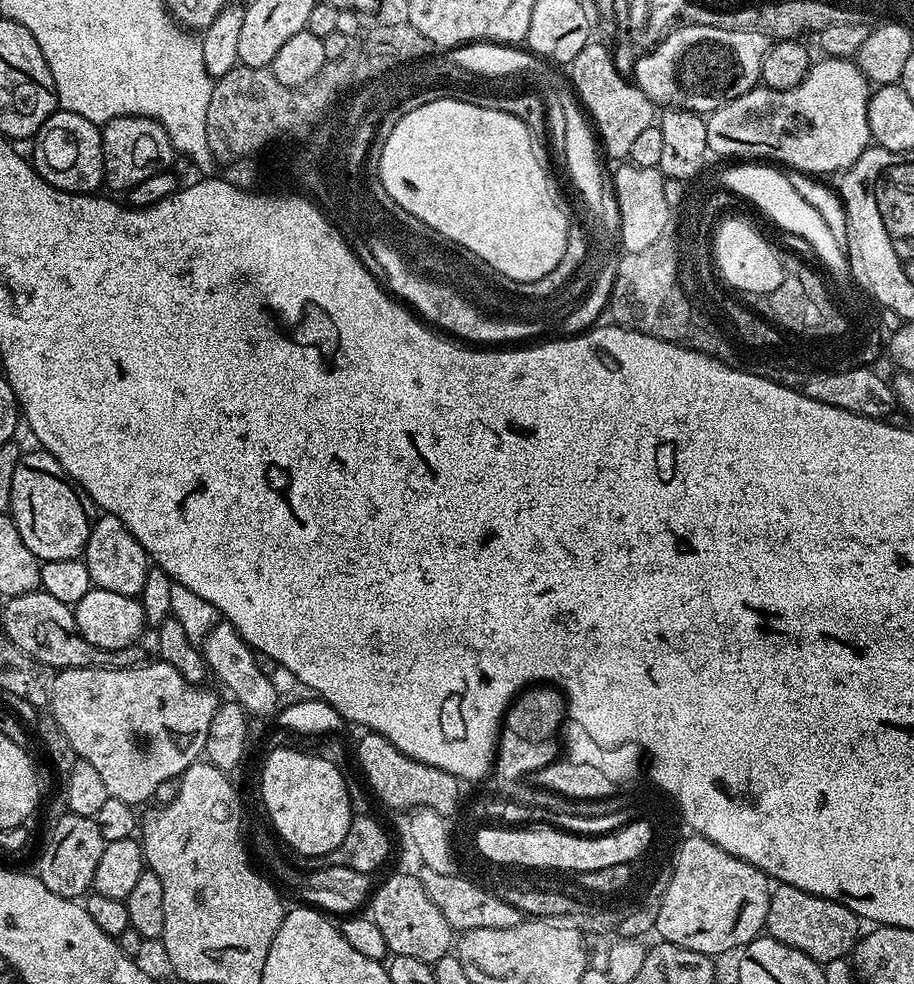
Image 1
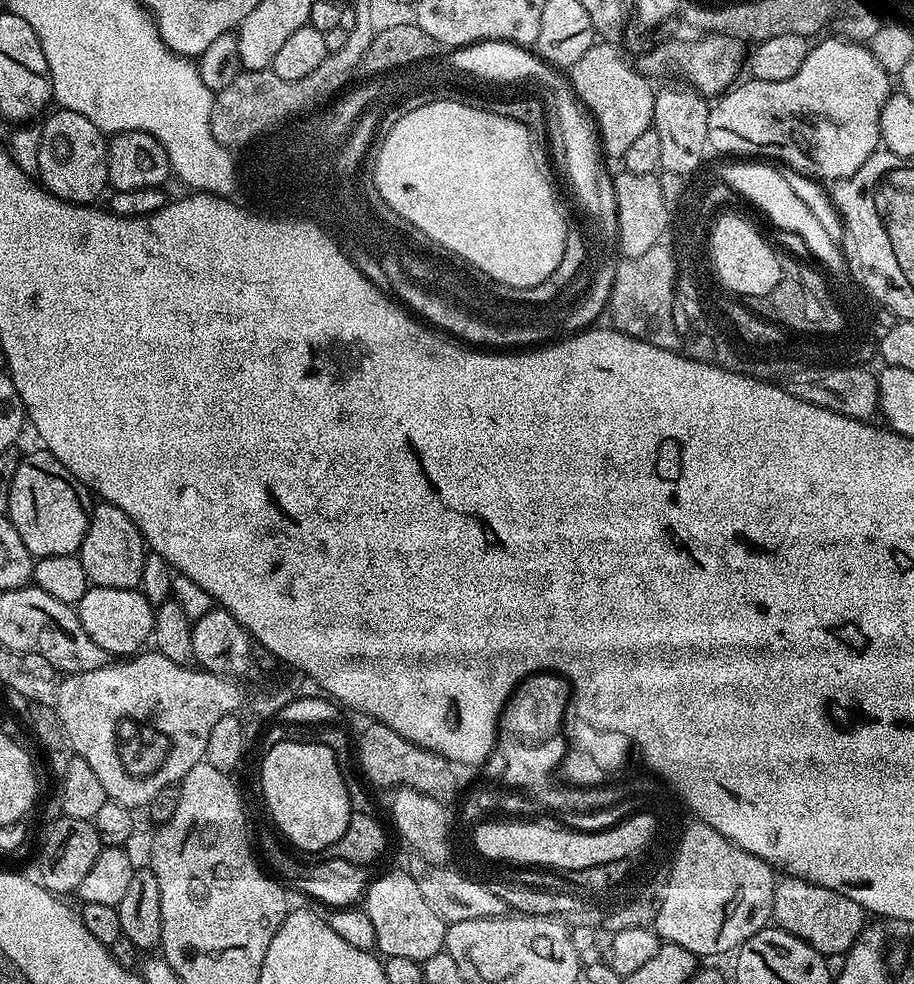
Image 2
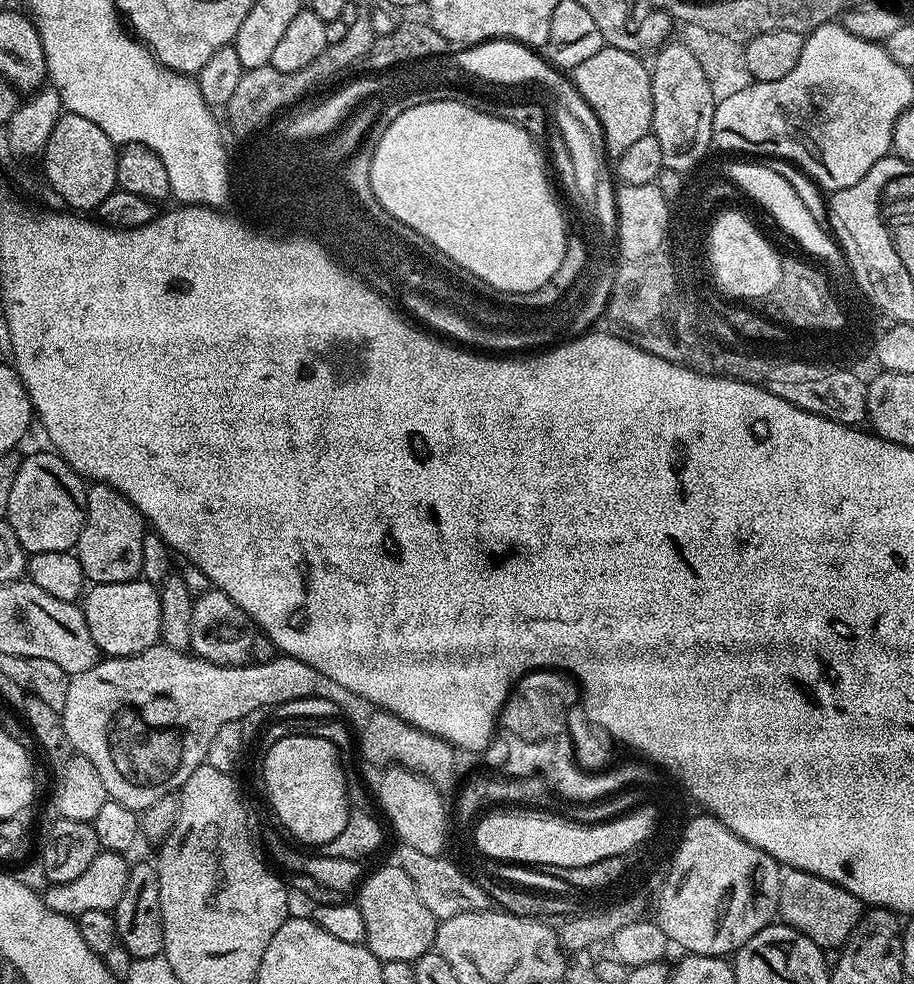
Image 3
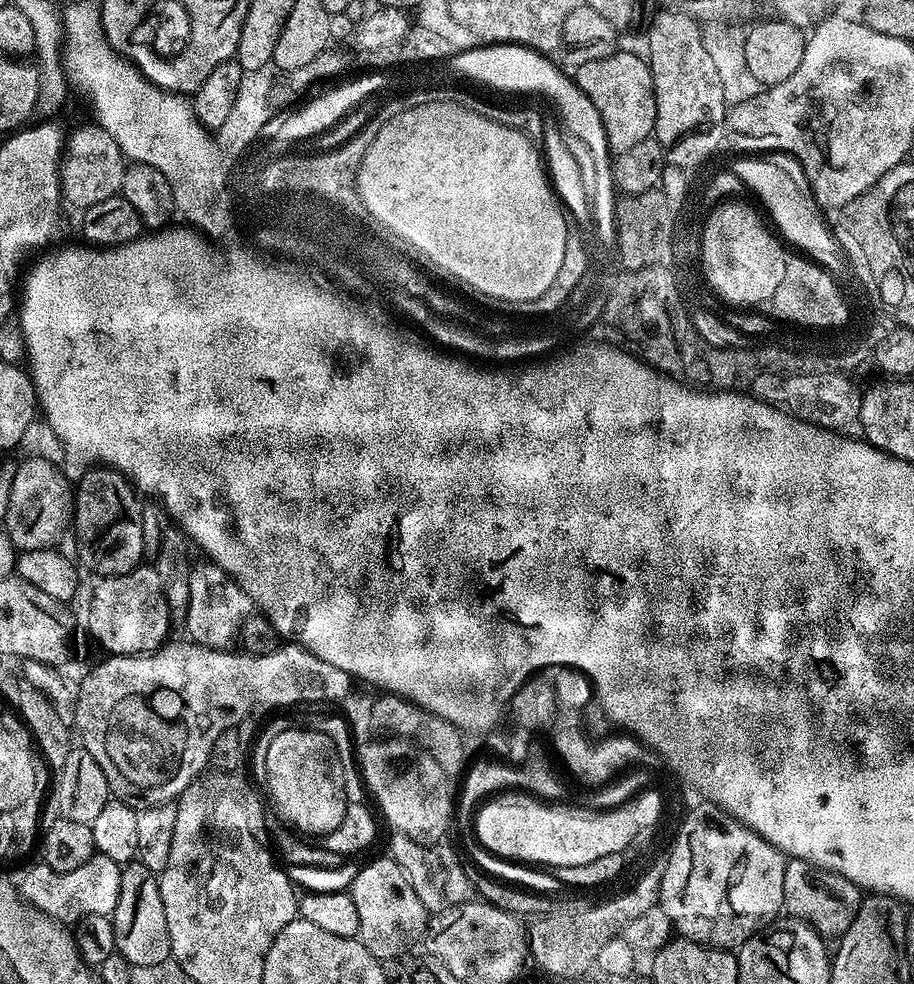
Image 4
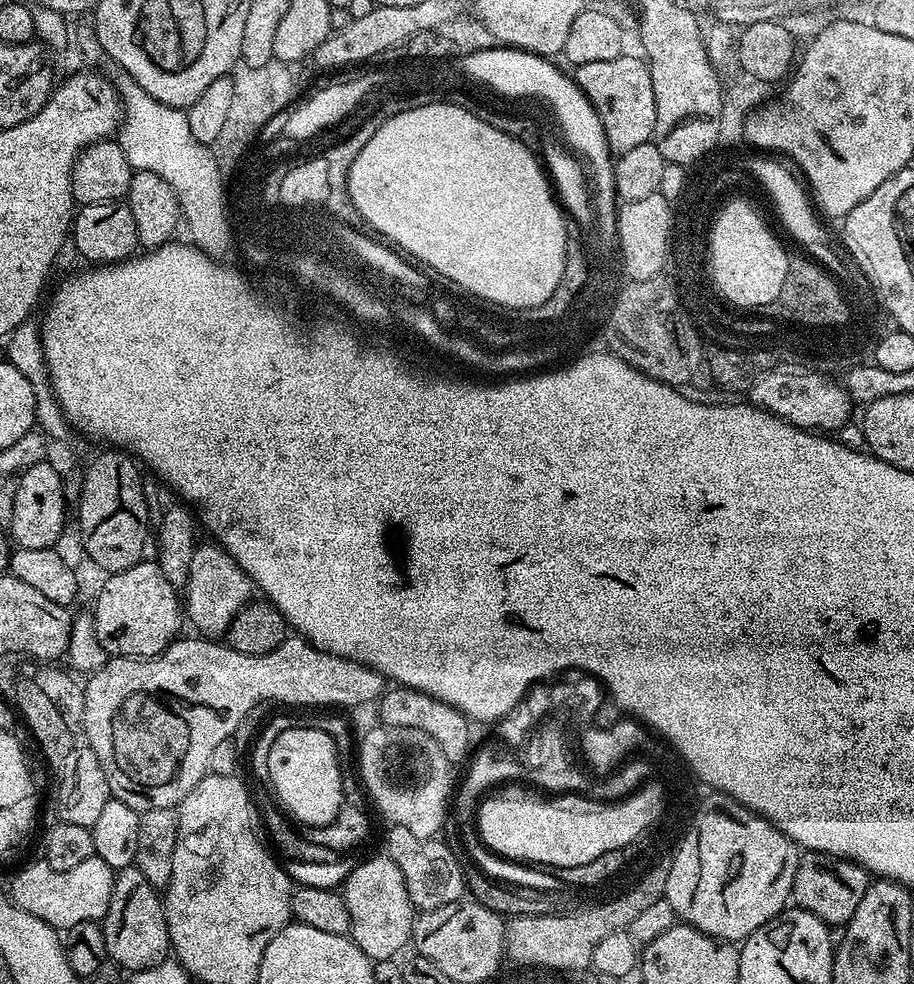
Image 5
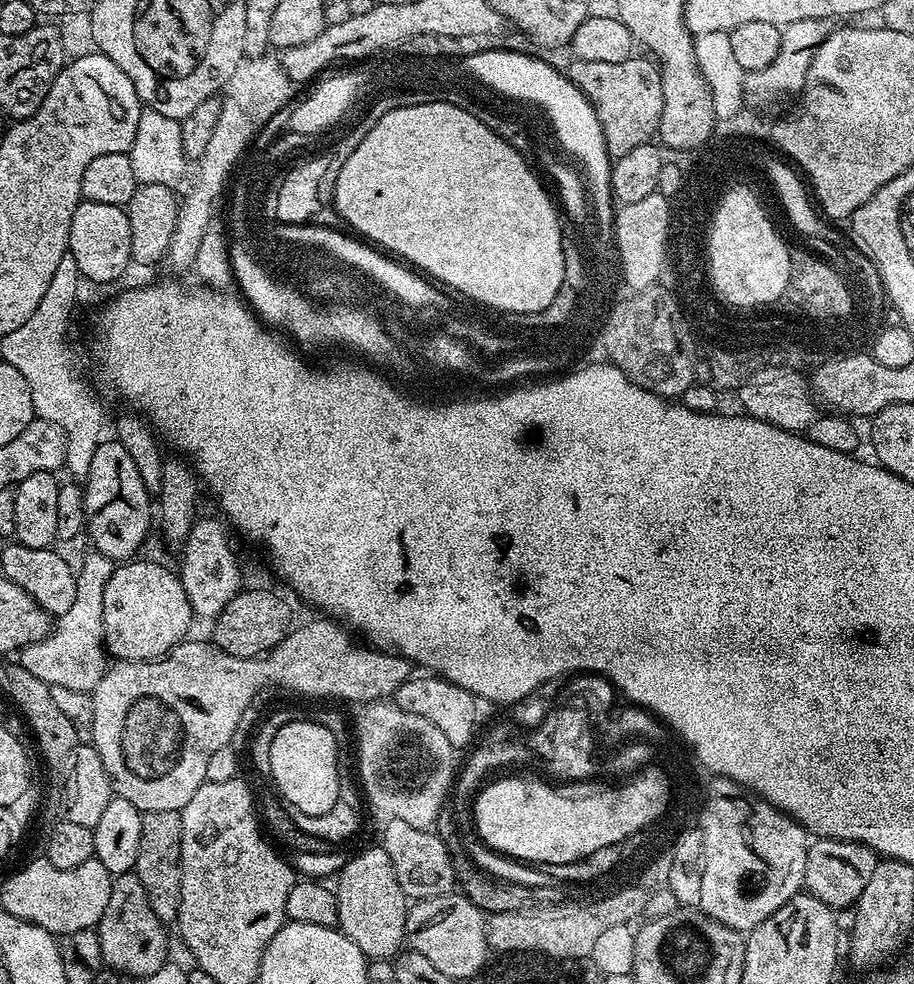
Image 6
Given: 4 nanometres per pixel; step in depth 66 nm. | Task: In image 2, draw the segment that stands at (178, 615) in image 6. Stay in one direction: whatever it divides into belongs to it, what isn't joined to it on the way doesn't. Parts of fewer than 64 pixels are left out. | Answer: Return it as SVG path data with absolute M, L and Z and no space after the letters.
M89 587L88 593L80 599L79 604L75 605L75 610L82 622L82 630L86 630L88 637L98 642L98 646L102 646L102 650L106 650L109 657L131 658L147 645L144 643L152 640L152 627L156 617L154 605L143 595L140 588L118 590L117 588Z

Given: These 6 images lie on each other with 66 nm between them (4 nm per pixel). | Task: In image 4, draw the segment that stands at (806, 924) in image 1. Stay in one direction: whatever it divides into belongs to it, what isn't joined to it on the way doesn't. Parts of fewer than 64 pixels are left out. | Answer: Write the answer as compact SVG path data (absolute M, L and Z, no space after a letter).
M789 859L785 863L782 890L783 911L793 920L806 922L819 936L825 938L839 938L846 934L846 930L850 930L862 899L862 890L857 884L850 882L842 874L817 868L804 860Z

